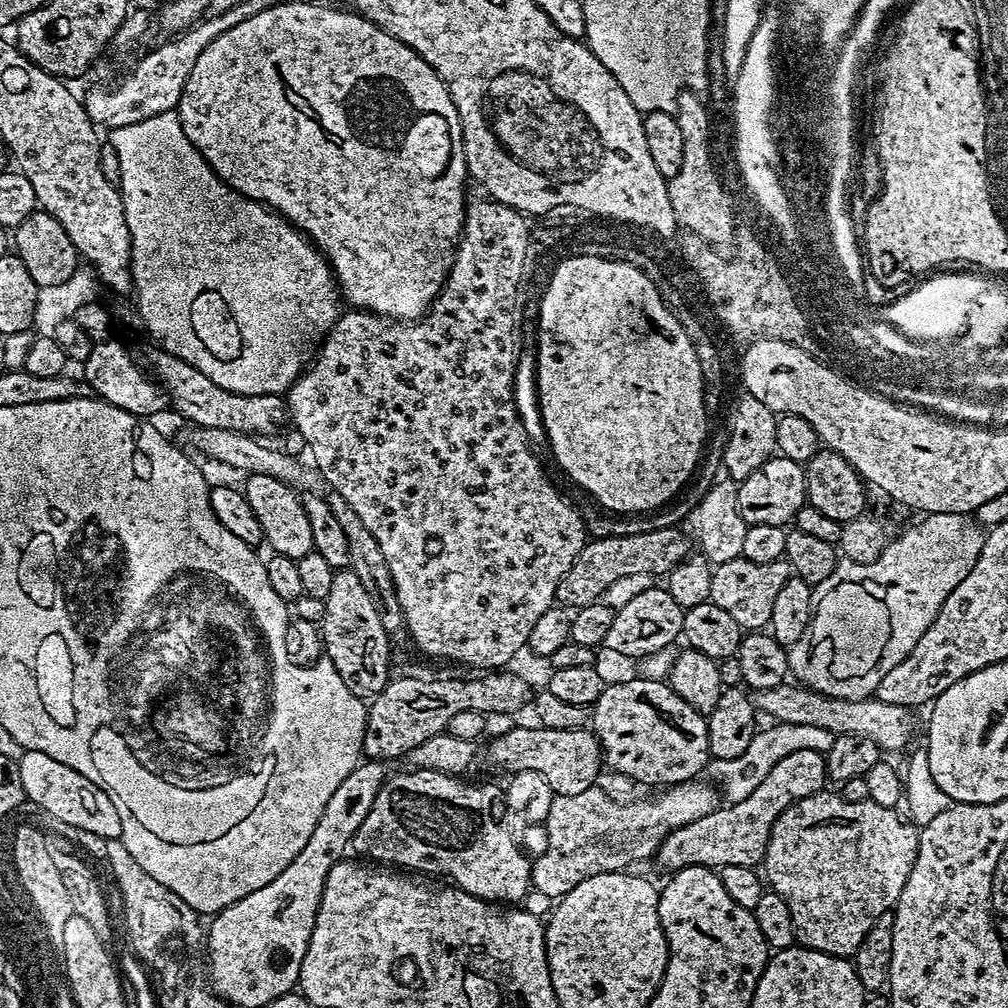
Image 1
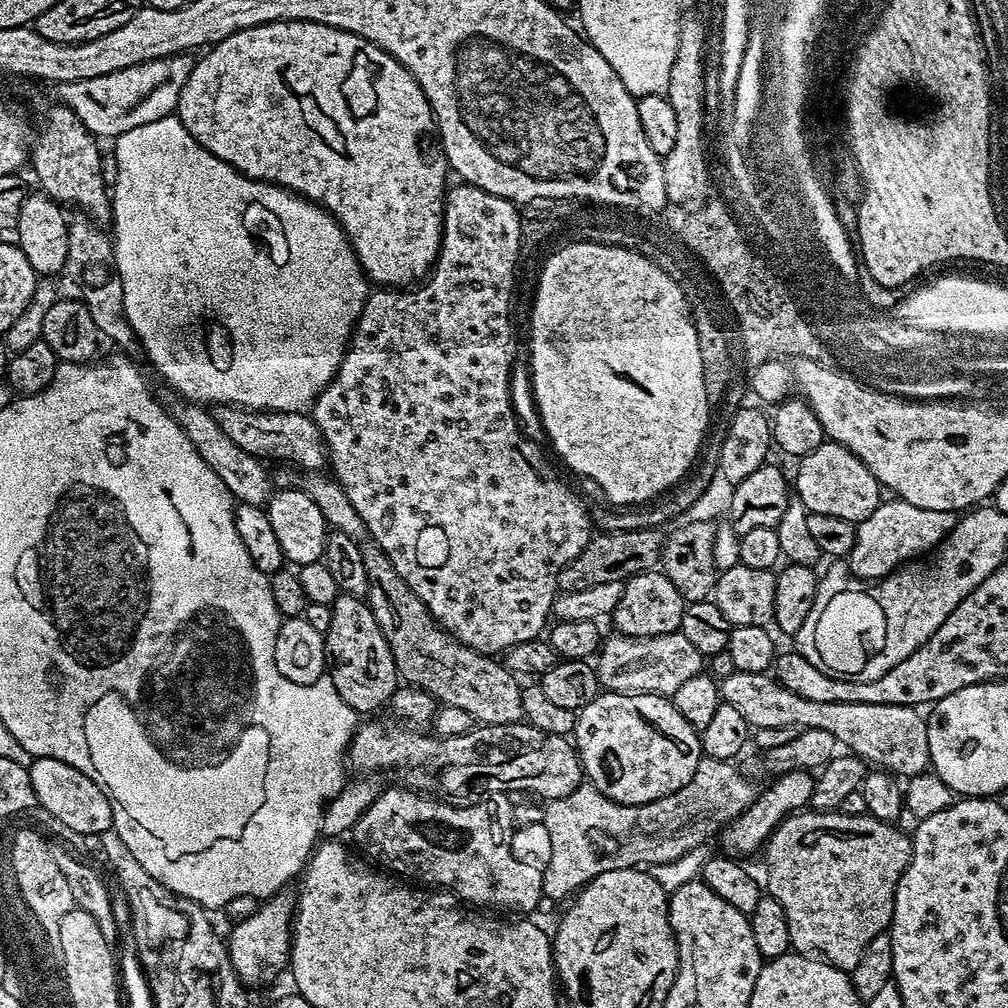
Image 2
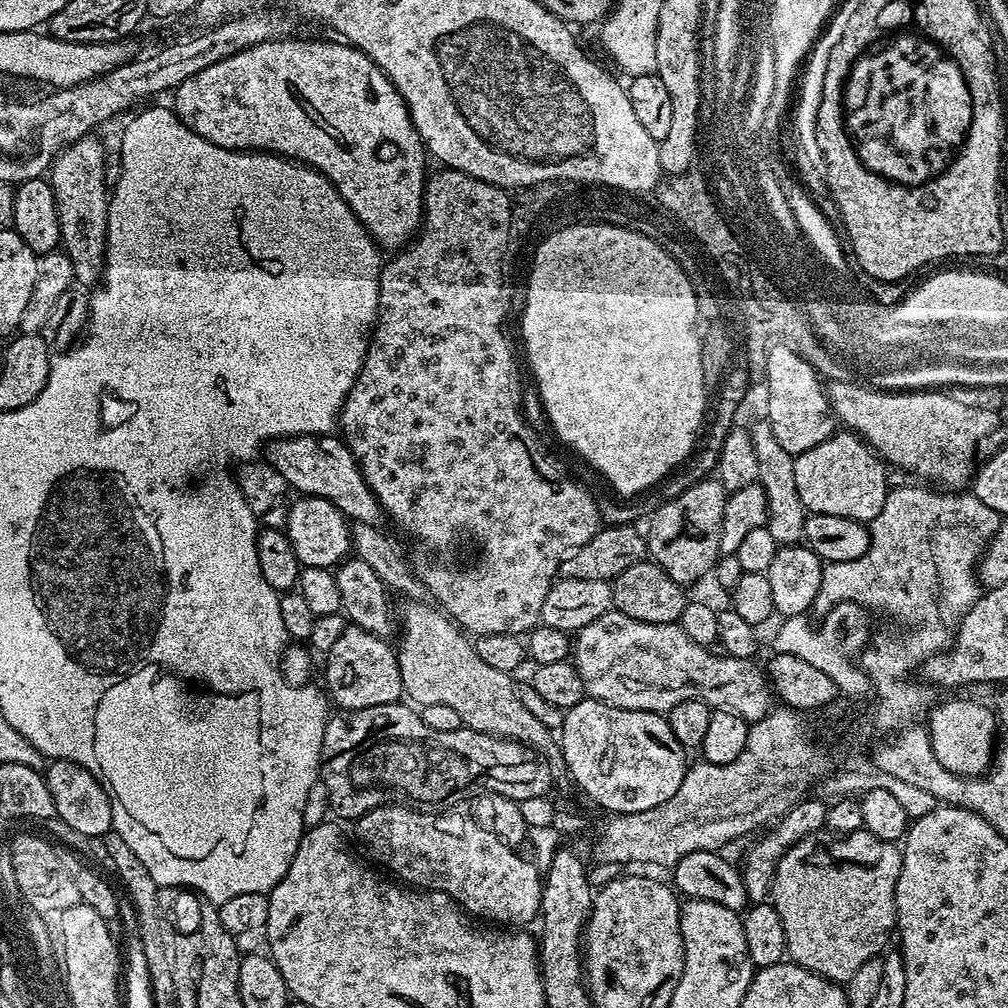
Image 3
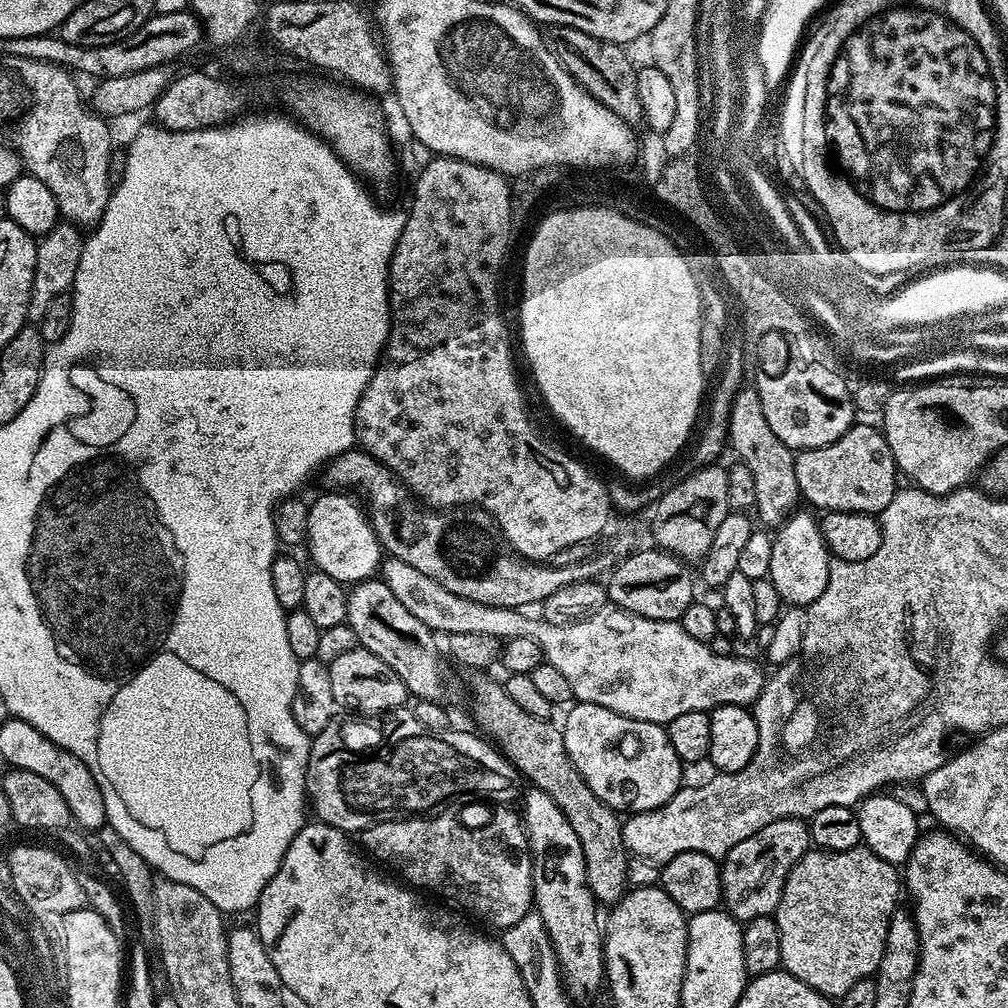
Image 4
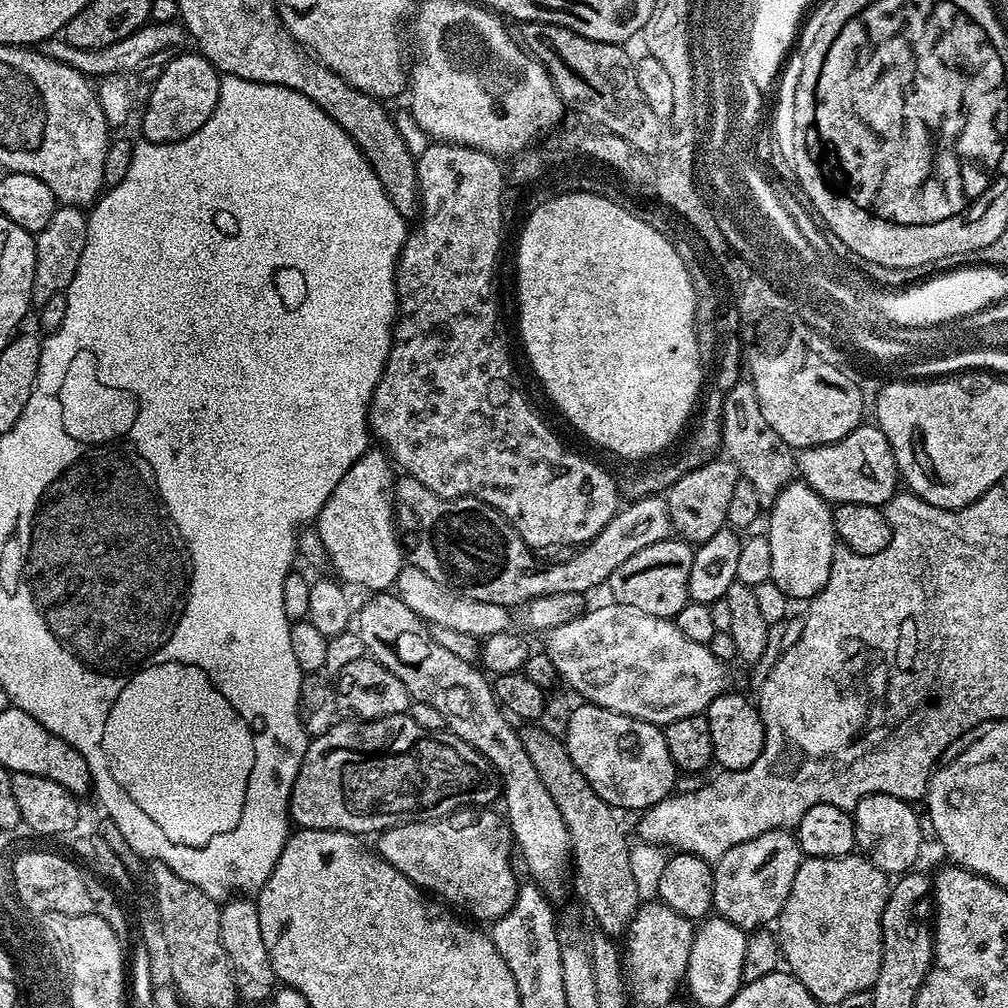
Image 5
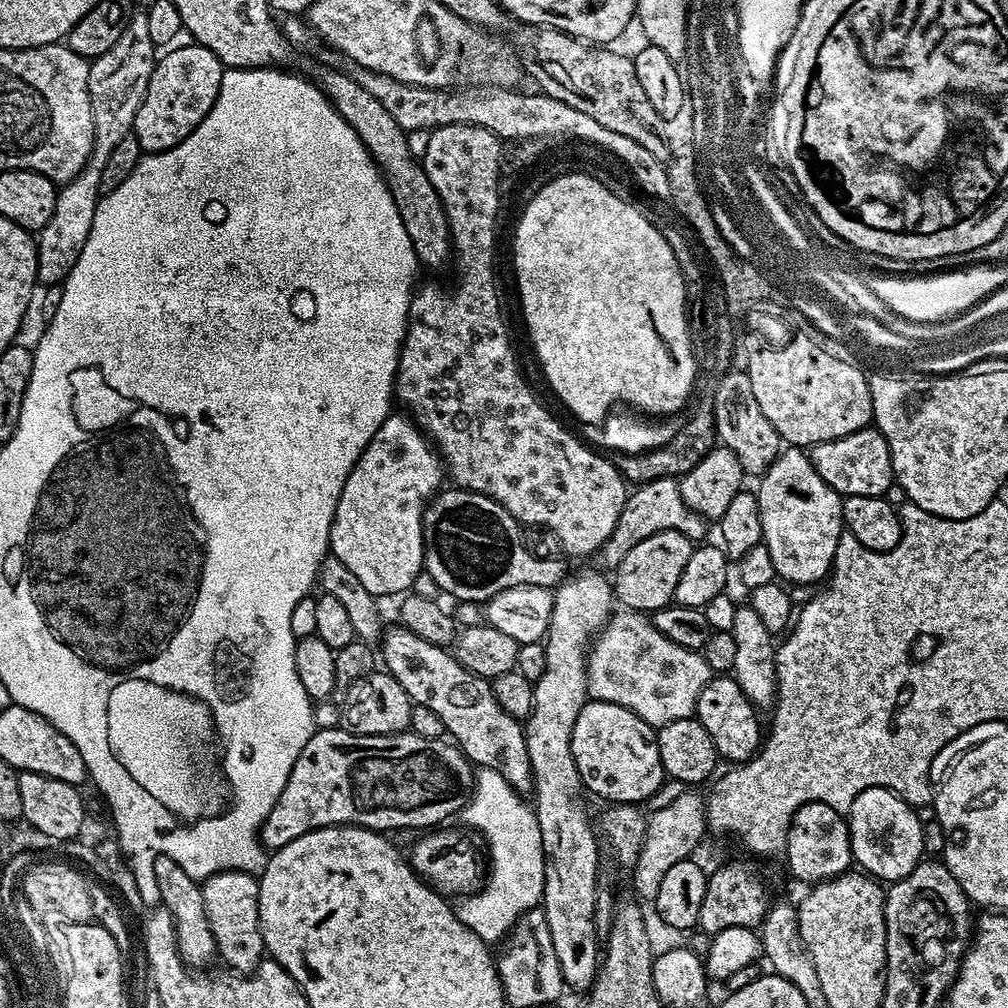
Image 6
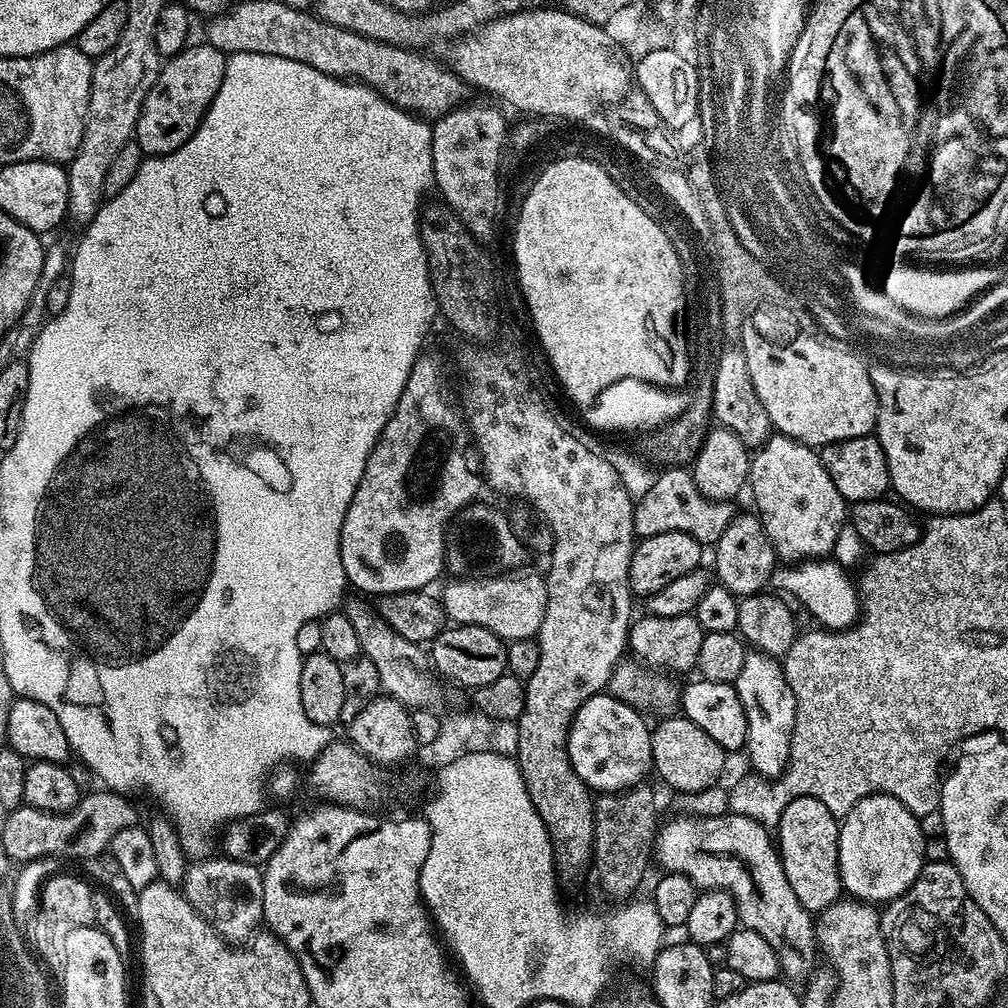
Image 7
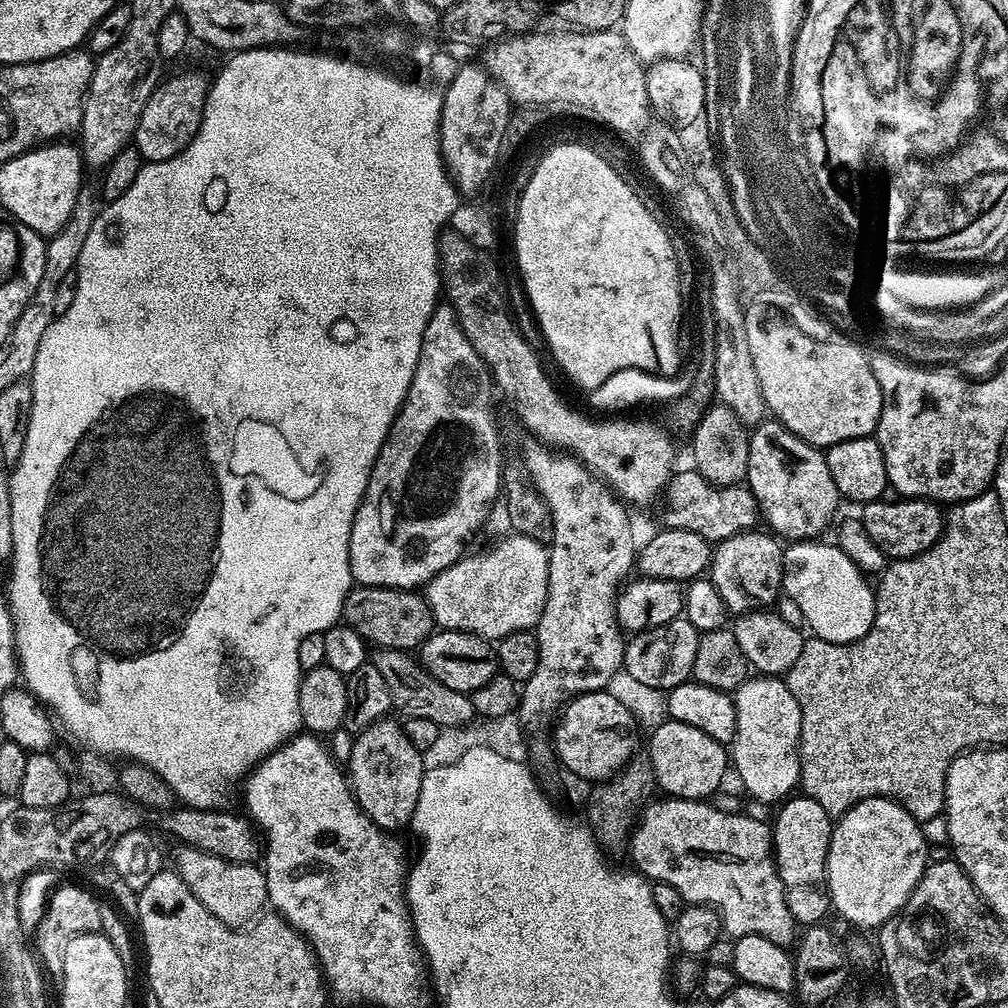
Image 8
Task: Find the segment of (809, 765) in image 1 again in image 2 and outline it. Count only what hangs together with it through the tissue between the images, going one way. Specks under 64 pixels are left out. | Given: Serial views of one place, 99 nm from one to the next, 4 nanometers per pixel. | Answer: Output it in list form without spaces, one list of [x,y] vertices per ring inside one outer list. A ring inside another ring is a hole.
[[[794,769],[792,772],[777,775],[772,780],[773,784],[763,793],[757,795],[752,805],[742,810],[740,816],[734,817],[729,824],[724,825],[718,833],[718,840],[724,843],[723,851],[736,858],[745,858],[751,852],[756,852],[767,845],[772,837],[772,831],[776,829],[788,816],[807,809],[812,803],[814,786],[816,781],[811,771]]]

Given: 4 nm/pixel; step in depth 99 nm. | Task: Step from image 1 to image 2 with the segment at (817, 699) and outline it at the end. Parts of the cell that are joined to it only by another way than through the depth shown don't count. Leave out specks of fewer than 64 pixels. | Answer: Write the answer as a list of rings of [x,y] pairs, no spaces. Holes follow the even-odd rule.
[[[734,672],[729,677],[719,681],[720,694],[725,704],[733,704],[738,710],[738,714],[742,714],[746,718],[746,722],[753,729],[756,728],[796,728],[792,730],[803,730],[813,728],[814,730],[826,730],[836,739],[837,745],[844,744],[849,753],[855,754],[861,760],[867,762],[869,765],[875,766],[877,769],[890,772],[900,778],[909,778],[920,773],[927,773],[930,768],[930,761],[928,758],[928,722],[923,715],[919,716],[917,709],[911,704],[895,704],[894,706],[886,706],[885,704],[855,704],[854,702],[810,702],[810,698],[800,698],[798,694],[793,694],[791,690],[786,690],[786,686],[782,686],[771,675],[763,672]]]

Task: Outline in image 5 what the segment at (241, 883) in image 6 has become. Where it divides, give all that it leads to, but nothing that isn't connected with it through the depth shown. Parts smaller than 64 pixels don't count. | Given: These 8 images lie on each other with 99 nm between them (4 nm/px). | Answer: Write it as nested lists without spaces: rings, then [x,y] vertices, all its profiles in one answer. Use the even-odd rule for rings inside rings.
[[[232,898],[220,909],[220,933],[222,946],[228,955],[232,967],[234,986],[241,1001],[249,1000],[252,1004],[263,1005],[272,999],[278,981],[266,942],[262,942],[262,926],[258,922],[256,900],[252,898]]]

